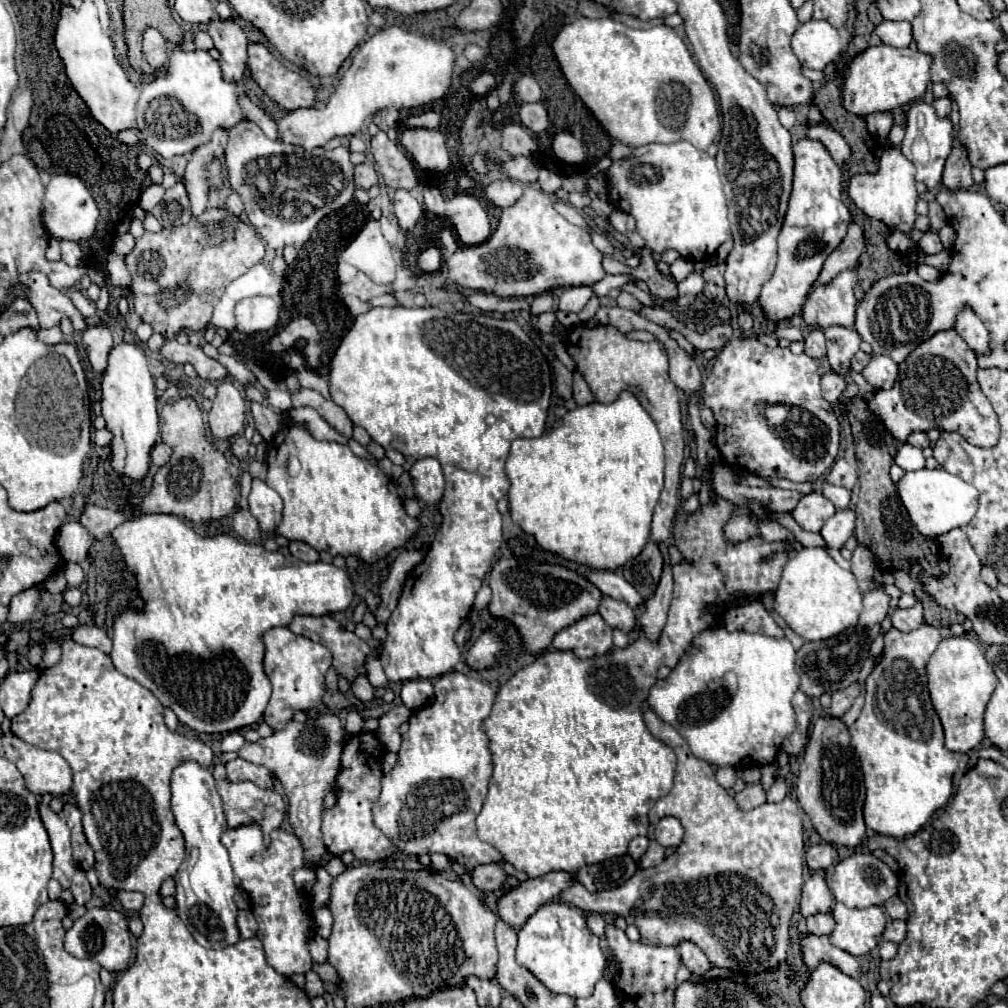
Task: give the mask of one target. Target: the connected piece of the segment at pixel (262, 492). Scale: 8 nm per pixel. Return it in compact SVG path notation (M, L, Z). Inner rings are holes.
M253 479L253 487L249 493L249 511L259 521L259 527L267 533L273 533L281 523L283 501L275 489L271 489L265 481Z

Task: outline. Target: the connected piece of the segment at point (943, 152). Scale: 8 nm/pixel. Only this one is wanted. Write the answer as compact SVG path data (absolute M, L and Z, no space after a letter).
M915 103L907 113L907 127L905 127L907 133L905 133L905 139L901 143L901 151L917 167L915 179L923 181L929 191L941 183L943 165L945 165L945 159L953 147L951 129L953 129L951 119L939 119L935 115L935 109L927 103Z

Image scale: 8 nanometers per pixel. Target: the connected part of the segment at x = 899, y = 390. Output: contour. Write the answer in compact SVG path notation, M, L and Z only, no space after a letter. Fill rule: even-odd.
M939 331L929 341L921 343L901 365L899 365L899 377L897 383L889 391L879 389L873 397L873 401L867 401L869 411L873 411L887 431L901 443L907 443L907 437L915 431L955 431L965 441L977 445L977 447L993 447L999 439L999 421L997 413L993 411L989 399L983 395L977 383L977 357L967 347L967 343L957 335L957 331Z

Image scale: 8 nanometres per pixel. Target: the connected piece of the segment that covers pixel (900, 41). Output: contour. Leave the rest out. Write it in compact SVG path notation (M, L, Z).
M883 21L875 27L875 35L891 47L909 47L913 41L911 23L907 21Z

